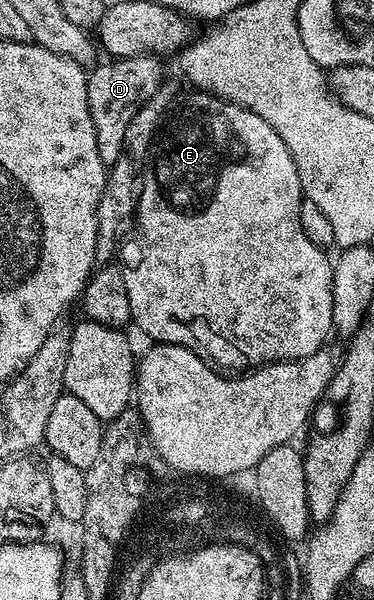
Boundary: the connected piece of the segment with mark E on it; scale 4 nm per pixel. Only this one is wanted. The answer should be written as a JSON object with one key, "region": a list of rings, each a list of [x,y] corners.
{"region":[[[207,92],[193,93],[193,98],[188,98],[180,106],[180,114],[184,118],[188,118],[185,122],[172,122],[168,127],[165,125],[158,134],[158,146],[162,149],[155,151],[154,157],[151,159],[150,167],[152,171],[143,175],[142,181],[138,187],[138,197],[136,200],[136,213],[134,215],[134,223],[136,227],[132,230],[132,235],[128,239],[123,239],[122,245],[118,250],[118,265],[122,272],[122,280],[126,280],[126,296],[130,296],[130,312],[132,313],[131,321],[136,322],[136,326],[145,334],[146,337],[152,338],[153,343],[167,344],[169,346],[181,346],[187,350],[193,350],[199,358],[207,360],[209,363],[215,364],[217,367],[223,368],[228,372],[248,372],[253,368],[269,365],[273,362],[299,362],[300,359],[316,354],[319,350],[325,349],[328,333],[333,333],[332,325],[332,267],[333,263],[328,262],[328,258],[321,247],[313,244],[306,236],[306,232],[302,232],[302,220],[300,219],[300,204],[302,201],[302,191],[300,189],[300,181],[298,180],[298,168],[294,168],[294,158],[290,156],[290,152],[286,148],[286,144],[282,144],[282,138],[278,136],[278,132],[274,132],[274,128],[270,128],[270,124],[266,124],[266,120],[262,120],[262,116],[254,116],[254,112],[250,112],[246,108],[242,108],[233,102],[225,102],[223,98],[217,98],[215,94]]]}

